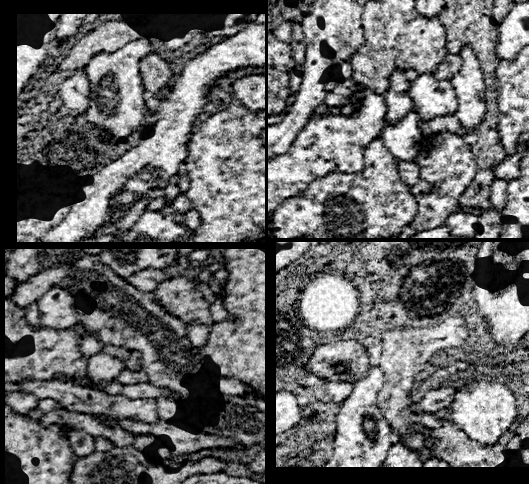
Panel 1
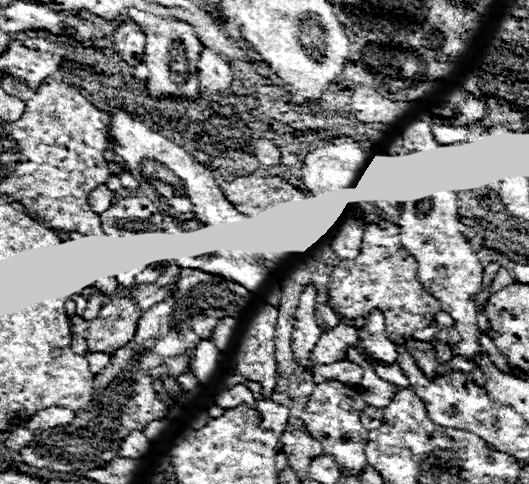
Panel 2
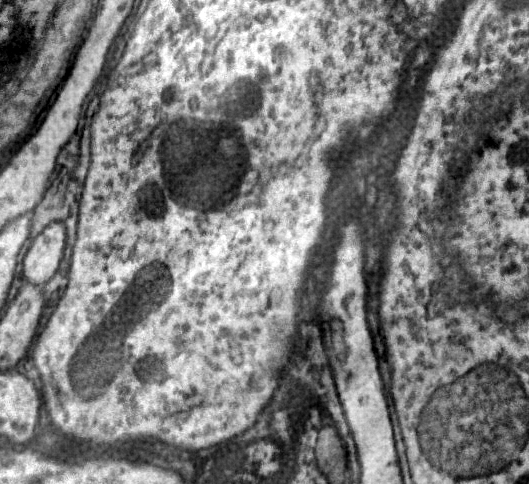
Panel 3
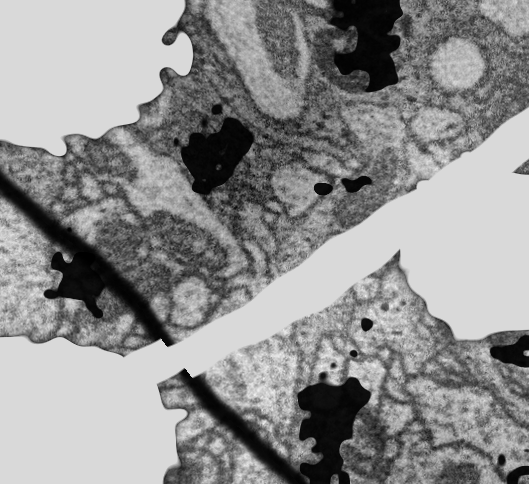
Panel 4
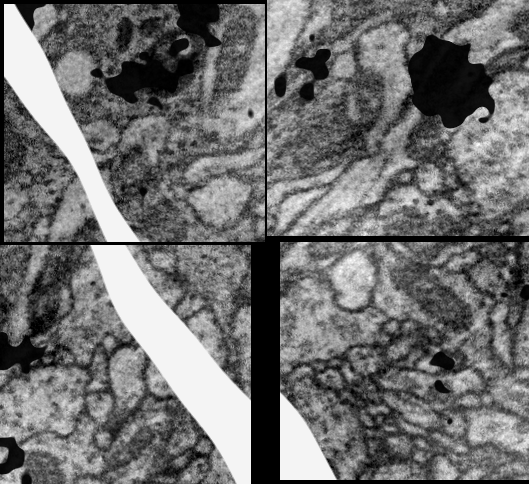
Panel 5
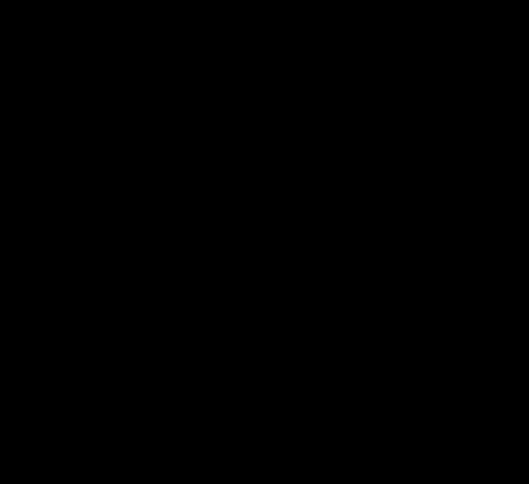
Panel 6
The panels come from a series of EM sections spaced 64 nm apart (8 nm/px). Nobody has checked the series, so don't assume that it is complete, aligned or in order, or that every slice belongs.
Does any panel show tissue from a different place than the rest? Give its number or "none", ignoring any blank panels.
3

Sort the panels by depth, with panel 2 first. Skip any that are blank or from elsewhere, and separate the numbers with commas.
2, 1, 4, 5

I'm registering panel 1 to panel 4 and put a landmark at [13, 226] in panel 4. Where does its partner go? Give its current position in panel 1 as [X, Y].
[260, 267]

